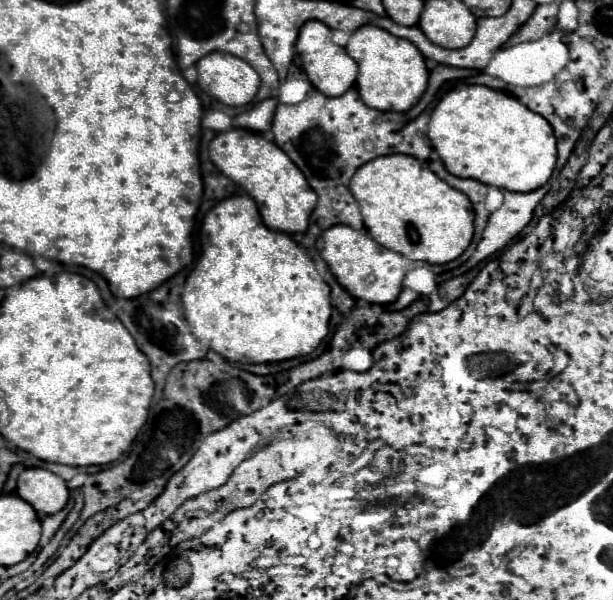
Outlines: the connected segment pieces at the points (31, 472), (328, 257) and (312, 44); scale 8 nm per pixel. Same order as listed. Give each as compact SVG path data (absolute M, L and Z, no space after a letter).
M26 468L22 474L20 474L20 478L18 478L18 488L16 488L16 494L20 496L20 498L24 498L26 502L30 502L32 504L32 508L38 512L38 514L56 514L58 510L62 510L64 506L66 506L66 502L68 502L68 486L66 486L66 482L60 478L60 476L56 476L56 474L52 474L50 470L46 470L46 468Z
M336 224L328 228L316 242L320 256L328 262L332 274L338 278L340 286L348 290L354 298L366 300L370 304L388 304L394 302L402 290L402 280L406 274L406 258L396 254L372 238L356 232L350 226Z
M308 20L299 30L296 50L302 58L304 72L306 72L308 80L312 82L312 86L318 92L322 92L326 96L340 96L356 84L358 64L346 54L344 48L340 48L332 42L332 30L326 24L316 22L316 20Z

